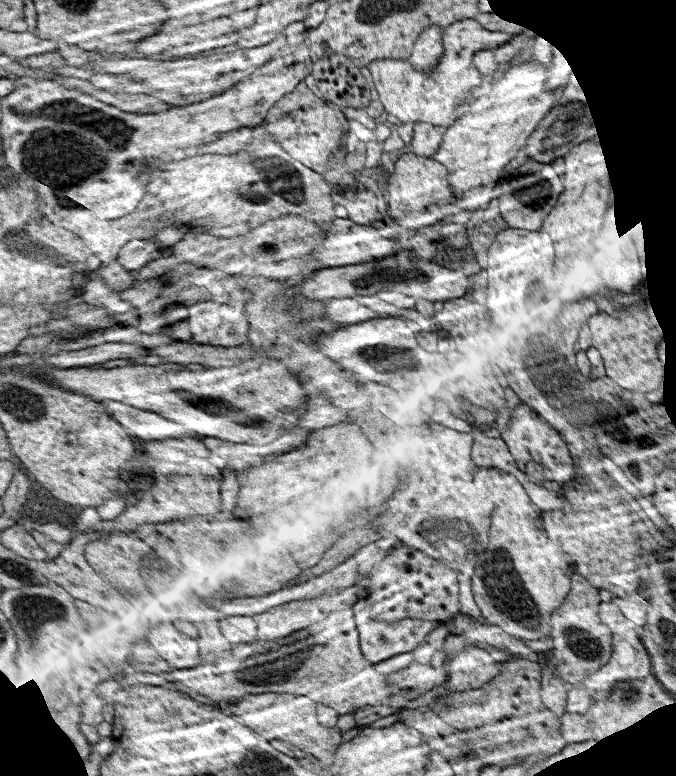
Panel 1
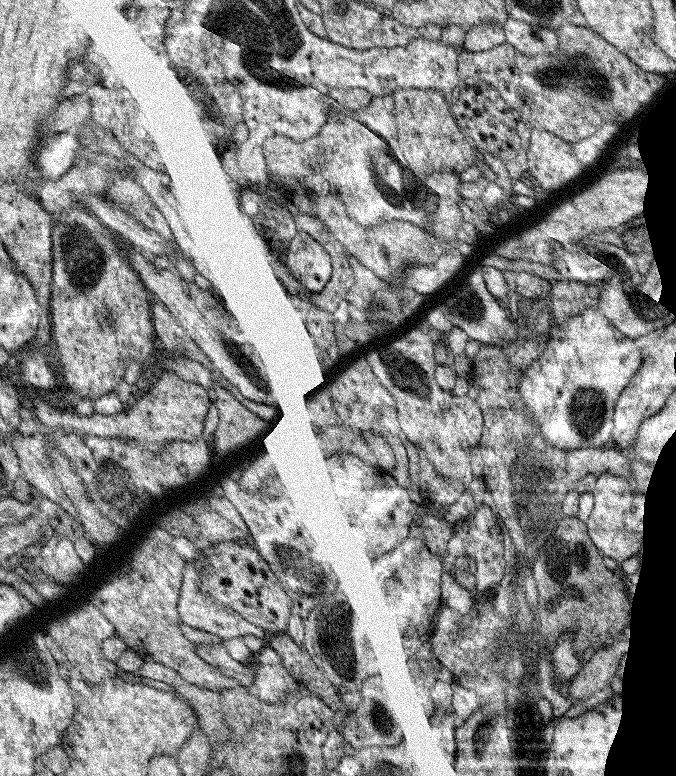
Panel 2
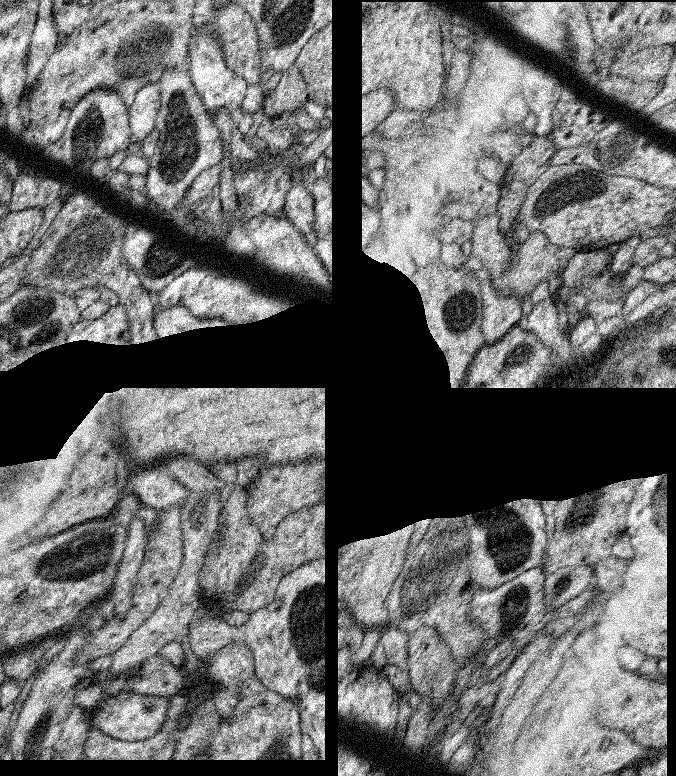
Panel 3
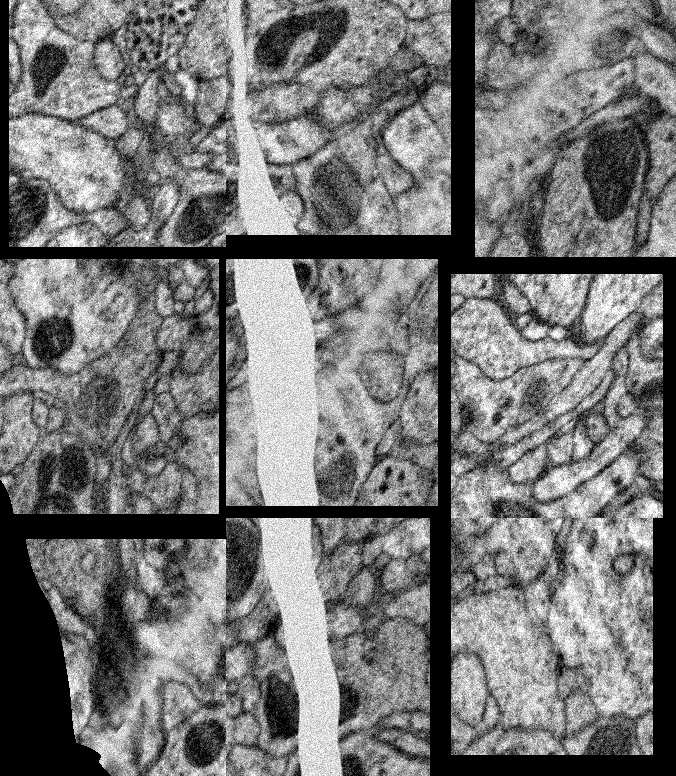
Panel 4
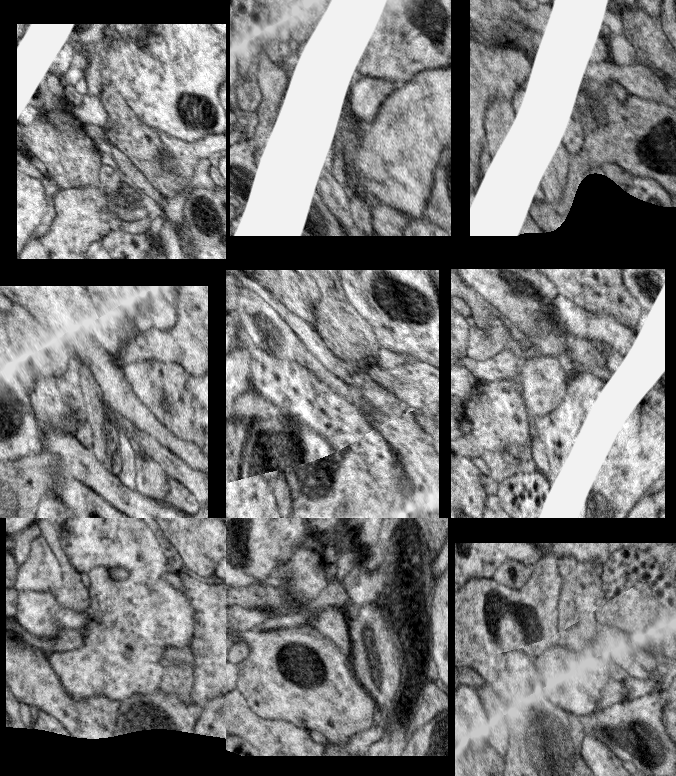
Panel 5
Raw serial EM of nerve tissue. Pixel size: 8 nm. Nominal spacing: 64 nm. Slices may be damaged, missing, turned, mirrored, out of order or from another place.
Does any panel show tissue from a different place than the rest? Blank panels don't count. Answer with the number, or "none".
none

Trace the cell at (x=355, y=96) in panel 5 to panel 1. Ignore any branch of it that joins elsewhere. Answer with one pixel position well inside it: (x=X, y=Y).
(x=426, y=139)

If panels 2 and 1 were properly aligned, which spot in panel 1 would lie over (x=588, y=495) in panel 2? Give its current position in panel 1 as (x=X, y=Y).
(x=588, y=349)

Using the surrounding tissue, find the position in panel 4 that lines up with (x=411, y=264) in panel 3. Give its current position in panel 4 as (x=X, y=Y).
(x=233, y=749)

